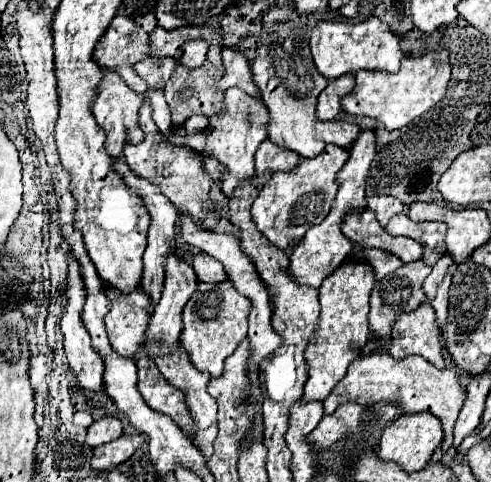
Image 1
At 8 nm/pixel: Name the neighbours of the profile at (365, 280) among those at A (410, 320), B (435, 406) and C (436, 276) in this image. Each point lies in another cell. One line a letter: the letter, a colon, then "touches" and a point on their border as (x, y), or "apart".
A: apart
B: touches (340, 380)
C: apart

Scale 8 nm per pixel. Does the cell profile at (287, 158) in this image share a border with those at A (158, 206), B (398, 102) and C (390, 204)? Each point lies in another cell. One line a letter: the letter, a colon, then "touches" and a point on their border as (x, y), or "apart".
A: apart
B: apart
C: apart

